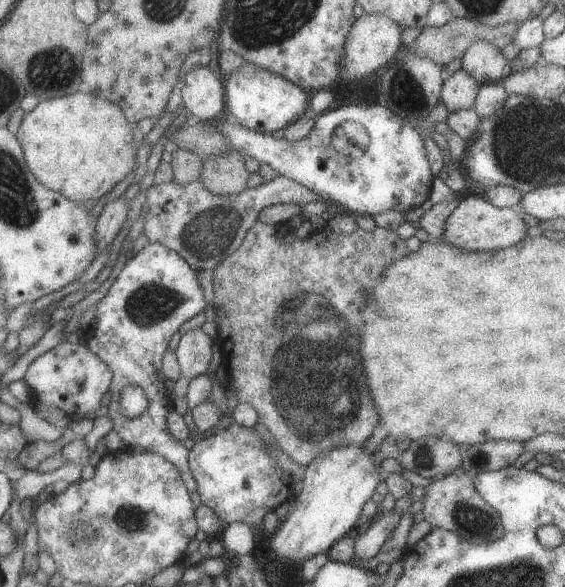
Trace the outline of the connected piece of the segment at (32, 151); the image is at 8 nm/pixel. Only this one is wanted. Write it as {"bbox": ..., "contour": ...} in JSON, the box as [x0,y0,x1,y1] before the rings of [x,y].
{"bbox":[17,88,139,201],"contour":[[[85,88],[74,95],[41,101],[32,112],[26,114],[17,138],[23,145],[28,165],[40,183],[72,201],[98,201],[134,172],[139,152],[134,140],[134,129],[134,124],[129,122],[117,103],[101,98]]]}

